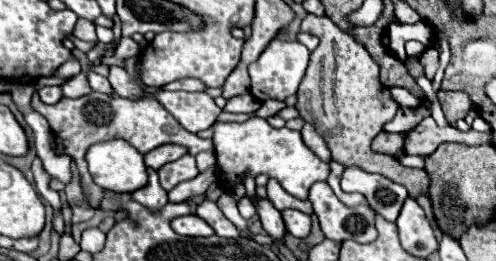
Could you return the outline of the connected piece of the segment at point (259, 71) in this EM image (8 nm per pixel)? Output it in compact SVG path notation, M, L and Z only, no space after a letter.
M272 39L270 45L264 49L264 53L258 57L258 61L254 61L248 67L252 85L250 85L250 93L258 99L258 101L266 101L266 99L278 99L284 101L290 95L296 95L298 85L306 73L308 67L308 59L310 59L310 51L296 41L284 41L284 39Z

